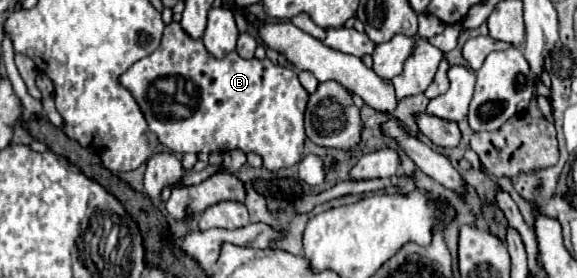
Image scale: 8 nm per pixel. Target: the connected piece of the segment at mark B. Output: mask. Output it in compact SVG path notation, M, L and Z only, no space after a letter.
M171 21L165 27L159 49L137 61L119 77L119 81L133 93L149 123L149 129L173 153L225 153L231 149L241 149L245 153L253 151L263 157L263 165L269 171L291 167L301 159L305 141L303 113L309 95L301 87L293 69L273 65L269 59L245 61L235 51L223 59L215 59L207 53L201 41L193 41L179 23Z

